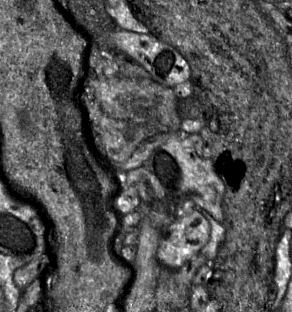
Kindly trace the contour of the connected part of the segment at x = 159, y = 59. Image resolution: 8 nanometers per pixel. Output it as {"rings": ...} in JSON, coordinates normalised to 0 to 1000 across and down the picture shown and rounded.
{"rings":[[[390,96],[387,160],[476,202],[524,260],[562,279],[592,285],[651,256],[654,228],[637,189],[606,157],[527,112]]]}

